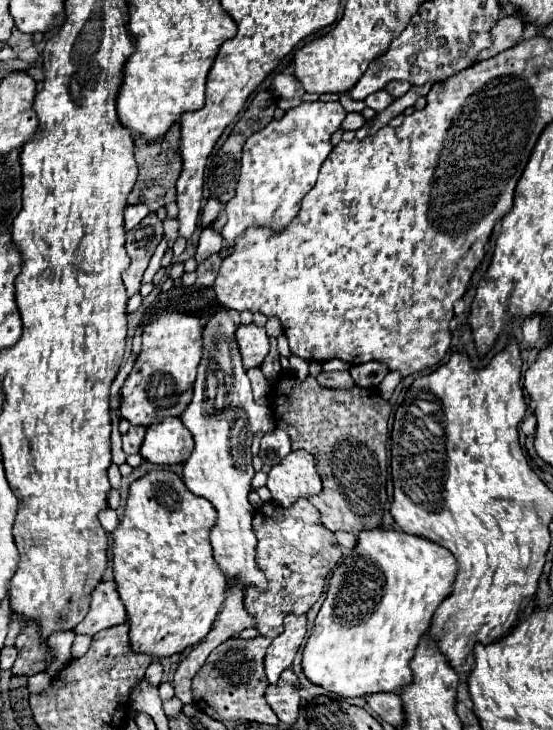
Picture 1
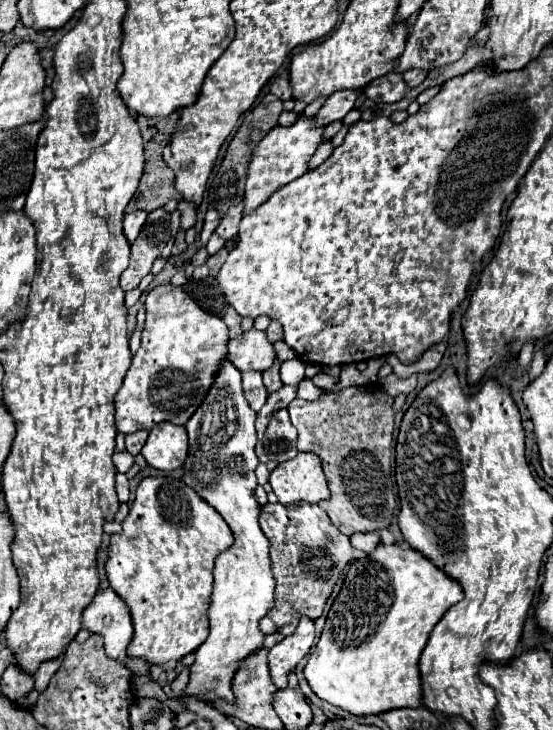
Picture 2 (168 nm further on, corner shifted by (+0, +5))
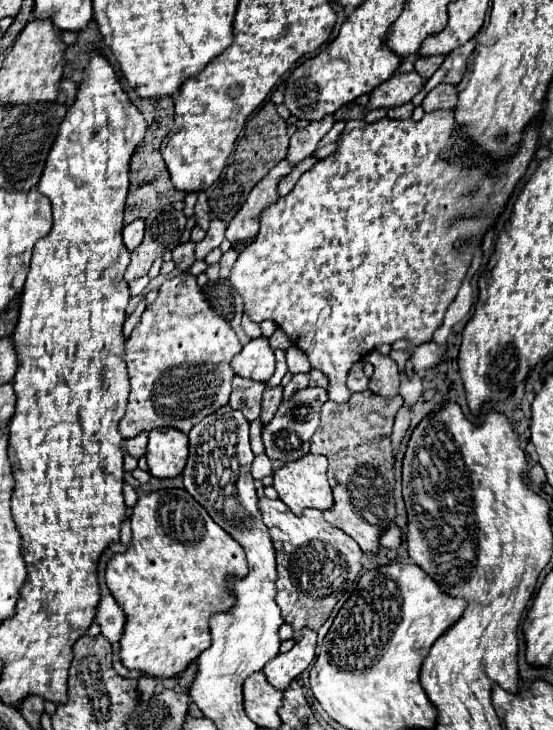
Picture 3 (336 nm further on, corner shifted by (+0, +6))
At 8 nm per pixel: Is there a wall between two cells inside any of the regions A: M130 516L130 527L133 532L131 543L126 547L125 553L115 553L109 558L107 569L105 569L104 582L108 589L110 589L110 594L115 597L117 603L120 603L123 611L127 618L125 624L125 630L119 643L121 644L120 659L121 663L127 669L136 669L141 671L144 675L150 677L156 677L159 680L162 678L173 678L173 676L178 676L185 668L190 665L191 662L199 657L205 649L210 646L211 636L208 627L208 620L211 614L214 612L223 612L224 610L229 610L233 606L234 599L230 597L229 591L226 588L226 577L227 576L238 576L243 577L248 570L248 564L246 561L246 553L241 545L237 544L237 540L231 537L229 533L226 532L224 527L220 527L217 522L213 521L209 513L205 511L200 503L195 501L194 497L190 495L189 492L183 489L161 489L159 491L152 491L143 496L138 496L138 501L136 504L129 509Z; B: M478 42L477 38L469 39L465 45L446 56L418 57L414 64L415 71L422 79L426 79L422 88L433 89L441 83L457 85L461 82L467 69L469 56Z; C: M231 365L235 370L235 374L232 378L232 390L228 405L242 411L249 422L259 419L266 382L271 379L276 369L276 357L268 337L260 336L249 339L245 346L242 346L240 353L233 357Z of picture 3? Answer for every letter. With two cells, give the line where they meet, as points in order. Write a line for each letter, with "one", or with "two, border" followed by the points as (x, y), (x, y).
A: one
B: two, border (445, 56), (440, 62), (439, 67), (426, 80)
C: two, border (235, 374), (238, 373), (265, 383)

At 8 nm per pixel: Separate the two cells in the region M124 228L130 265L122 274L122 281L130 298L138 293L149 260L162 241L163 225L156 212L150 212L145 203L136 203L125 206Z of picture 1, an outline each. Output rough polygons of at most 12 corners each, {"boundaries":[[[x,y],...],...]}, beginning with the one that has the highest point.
{"boundaries":[[[145,203],[127,204],[124,228],[133,230],[149,215]],[[149,212],[126,231],[130,265],[122,274],[128,298],[138,293],[163,225]]]}

